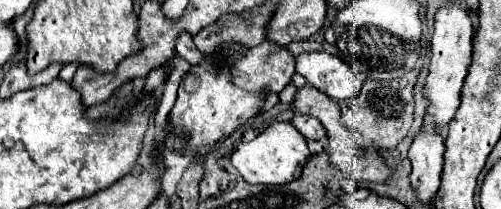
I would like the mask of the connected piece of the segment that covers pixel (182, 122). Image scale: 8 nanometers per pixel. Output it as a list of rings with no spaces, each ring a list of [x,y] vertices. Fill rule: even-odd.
[[[230,42],[230,46],[224,48],[220,56],[206,56],[200,64],[192,66],[188,74],[182,78],[176,104],[168,118],[176,132],[190,132],[190,146],[184,150],[184,154],[198,152],[198,156],[202,156],[210,152],[220,144],[220,140],[226,140],[236,130],[236,126],[254,118],[264,106],[266,90],[262,92],[242,90],[232,80],[230,70],[242,58],[244,52],[246,48],[242,44]]]

